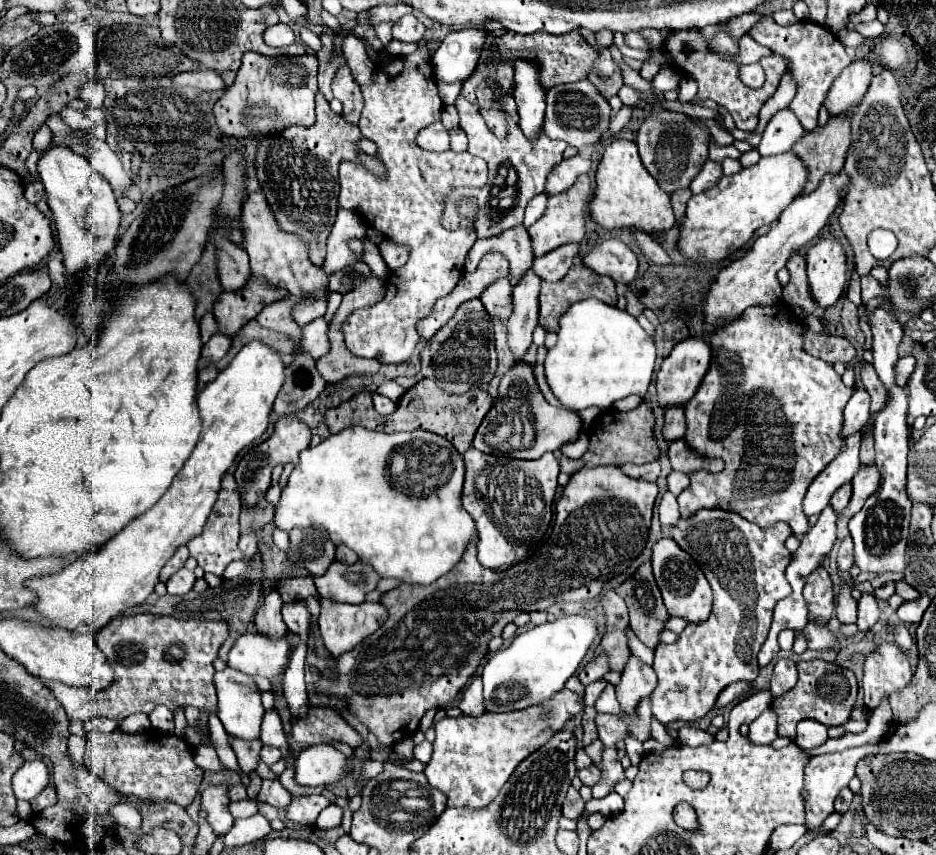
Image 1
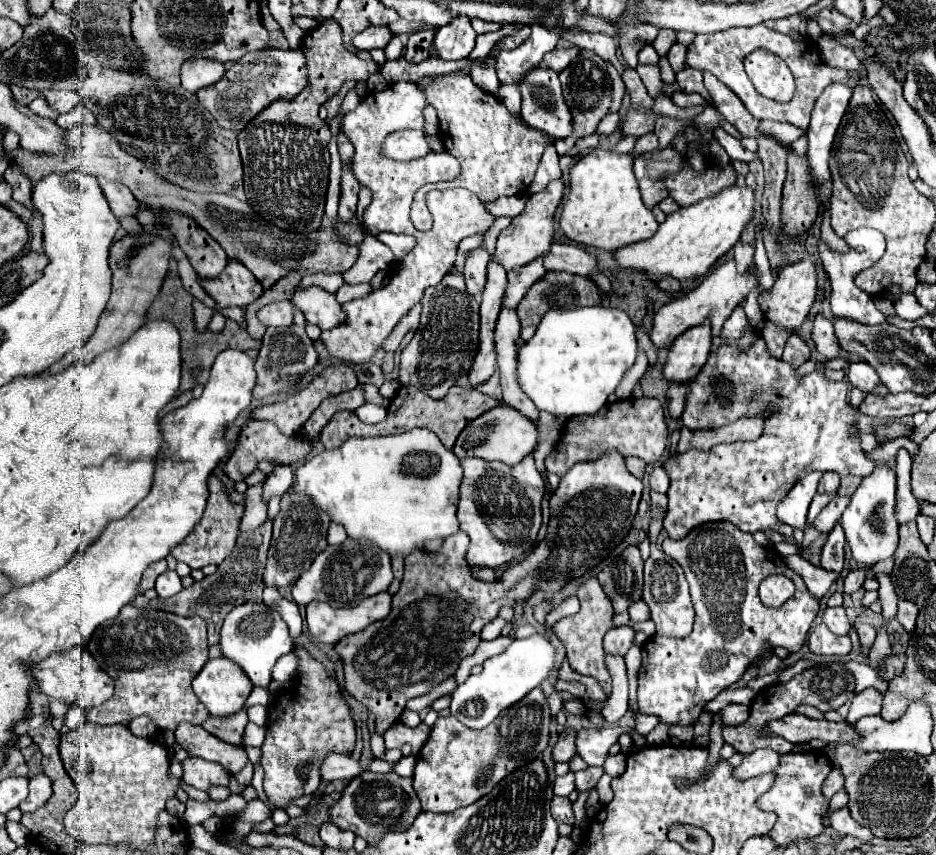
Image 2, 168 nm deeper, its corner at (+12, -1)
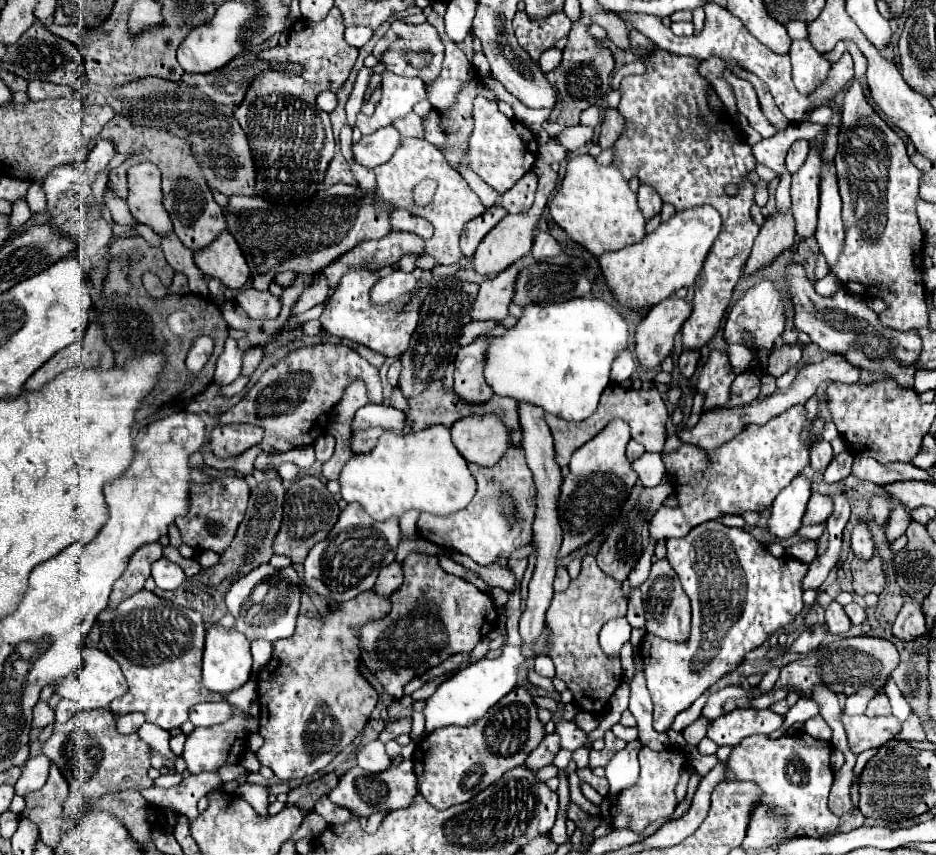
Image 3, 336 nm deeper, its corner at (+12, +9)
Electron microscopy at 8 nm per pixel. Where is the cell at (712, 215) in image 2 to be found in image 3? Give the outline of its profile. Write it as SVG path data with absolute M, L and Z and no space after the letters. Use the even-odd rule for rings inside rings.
M700 205L688 211L678 211L668 223L662 223L640 243L600 255L598 263L614 299L628 309L644 309L672 297L680 287L690 287L696 281L720 227L720 213L710 205Z

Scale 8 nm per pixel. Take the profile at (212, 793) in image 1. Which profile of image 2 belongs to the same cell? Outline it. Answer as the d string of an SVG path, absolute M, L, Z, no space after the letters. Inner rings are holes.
M188 757L186 761L182 761L184 765L184 783L192 785L196 789L202 791L210 791L212 787L226 787L228 785L228 771L212 761L200 759L200 757Z

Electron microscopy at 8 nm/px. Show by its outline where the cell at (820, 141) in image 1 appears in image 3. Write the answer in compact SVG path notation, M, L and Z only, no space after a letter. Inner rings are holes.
M792 211L786 215L772 213L764 227L760 229L752 253L744 265L744 275L754 275L756 271L768 267L784 249L790 249L794 245L794 217Z

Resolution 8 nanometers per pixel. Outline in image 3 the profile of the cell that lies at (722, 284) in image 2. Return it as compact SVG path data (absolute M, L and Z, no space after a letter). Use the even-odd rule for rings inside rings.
M670 297L654 305L640 321L634 343L638 363L646 371L660 367L660 363L672 353L674 335L680 331L682 323L690 317L690 313L692 303L688 303L686 299Z

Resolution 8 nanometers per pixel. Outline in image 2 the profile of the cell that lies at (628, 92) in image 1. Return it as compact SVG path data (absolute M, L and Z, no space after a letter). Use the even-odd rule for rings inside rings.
M608 113L608 115L600 121L596 133L600 133L600 135L606 137L606 135L610 135L612 131L616 131L618 125L620 125L620 117L618 117L618 113Z

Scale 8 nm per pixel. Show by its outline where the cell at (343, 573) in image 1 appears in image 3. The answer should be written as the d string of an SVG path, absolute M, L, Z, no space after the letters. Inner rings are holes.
M348 503L328 537L310 549L304 561L306 587L318 595L330 597L332 601L350 601L352 597L374 587L380 569L390 565L396 557L400 539L402 531L398 517L376 521L362 509L360 503Z

